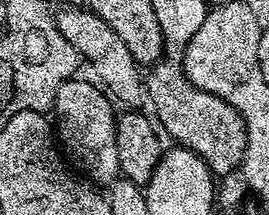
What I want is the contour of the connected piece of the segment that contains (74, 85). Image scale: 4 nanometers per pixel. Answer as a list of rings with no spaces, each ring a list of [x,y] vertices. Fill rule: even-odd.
[[[80,78],[67,79],[56,94],[54,127],[58,132],[58,143],[71,166],[81,176],[87,177],[96,185],[110,185],[121,178],[116,140],[118,115],[117,112],[112,112],[113,100],[95,82],[87,83]]]

